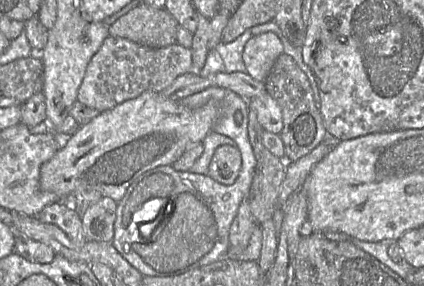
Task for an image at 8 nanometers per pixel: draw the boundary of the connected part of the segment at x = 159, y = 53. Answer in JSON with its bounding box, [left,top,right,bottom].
[76,36,191,112]

